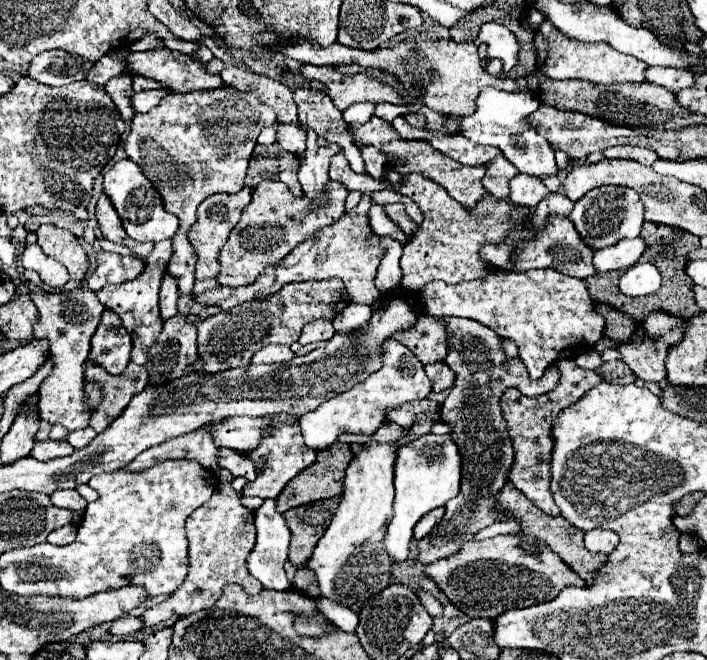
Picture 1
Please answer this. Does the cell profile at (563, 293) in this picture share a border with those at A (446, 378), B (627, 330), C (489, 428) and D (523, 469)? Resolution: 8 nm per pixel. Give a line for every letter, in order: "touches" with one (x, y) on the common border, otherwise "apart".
A: apart
B: touches (601, 315)
C: touches (475, 321)
D: touches (563, 358)

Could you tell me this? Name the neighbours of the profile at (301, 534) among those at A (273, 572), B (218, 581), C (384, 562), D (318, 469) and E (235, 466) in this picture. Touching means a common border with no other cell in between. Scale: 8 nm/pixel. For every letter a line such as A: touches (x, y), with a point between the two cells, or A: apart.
A: touches (290, 534)
B: apart
C: touches (323, 532)
D: touches (311, 502)
E: apart

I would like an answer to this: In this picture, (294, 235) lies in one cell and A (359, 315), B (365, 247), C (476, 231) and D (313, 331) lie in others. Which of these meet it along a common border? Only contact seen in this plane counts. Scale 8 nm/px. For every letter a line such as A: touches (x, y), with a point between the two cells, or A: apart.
A: apart
B: touches (286, 255)
C: touches (341, 184)
D: apart

